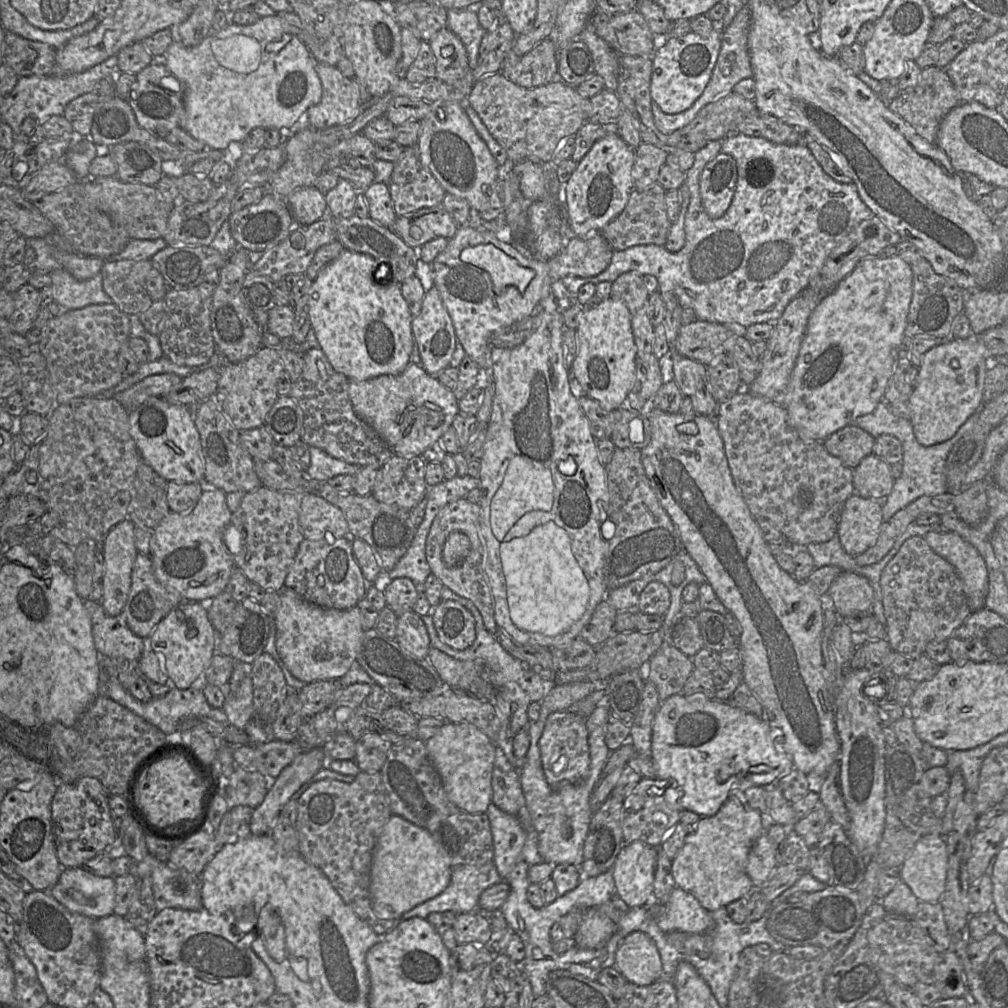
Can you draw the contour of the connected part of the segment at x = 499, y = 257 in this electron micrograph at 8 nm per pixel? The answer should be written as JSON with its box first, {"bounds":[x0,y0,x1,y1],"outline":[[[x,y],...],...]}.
{"bounds":[431,226,613,427],"outline":[[[459,226],[456,234],[448,240],[446,248],[431,264],[433,284],[438,289],[443,304],[452,320],[456,338],[463,346],[465,353],[474,360],[479,369],[485,369],[488,384],[482,390],[482,400],[476,418],[479,427],[486,427],[494,398],[492,358],[490,335],[501,327],[508,326],[531,315],[538,303],[551,294],[551,286],[555,281],[570,275],[580,278],[593,277],[604,271],[610,264],[613,249],[601,233],[591,233],[585,236],[571,236],[564,241],[564,247],[553,258],[543,260],[534,257],[528,246],[518,246],[513,241],[502,241],[497,238],[496,230],[490,228],[472,228]]]}

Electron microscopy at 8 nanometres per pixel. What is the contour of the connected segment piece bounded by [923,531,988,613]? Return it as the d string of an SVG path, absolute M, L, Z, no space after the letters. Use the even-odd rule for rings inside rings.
M930 531L923 537L936 554L955 568L972 613L985 608L988 573L985 560L977 549L953 531Z

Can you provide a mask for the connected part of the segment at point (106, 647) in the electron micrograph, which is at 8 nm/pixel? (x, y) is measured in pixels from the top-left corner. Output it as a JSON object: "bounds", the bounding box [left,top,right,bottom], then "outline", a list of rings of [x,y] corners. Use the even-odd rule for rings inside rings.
{"bounds":[83,600,151,662],"outline":[[[92,600],[83,602],[92,622],[94,644],[102,659],[114,661],[116,658],[125,658],[130,662],[137,662],[146,650],[151,650],[150,638],[143,640],[129,629],[124,610],[120,615],[111,617],[105,613],[101,603]]]}

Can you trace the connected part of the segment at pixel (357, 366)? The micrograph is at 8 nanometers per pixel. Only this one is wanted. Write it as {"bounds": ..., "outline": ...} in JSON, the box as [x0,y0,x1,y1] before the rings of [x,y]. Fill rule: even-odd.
{"bounds":[307,249,413,380],"outline":[[[344,249],[312,280],[307,304],[311,327],[333,369],[349,380],[368,380],[381,375],[399,375],[410,363],[413,351],[412,315],[396,280],[377,283],[374,272],[380,263],[371,255]]]}

